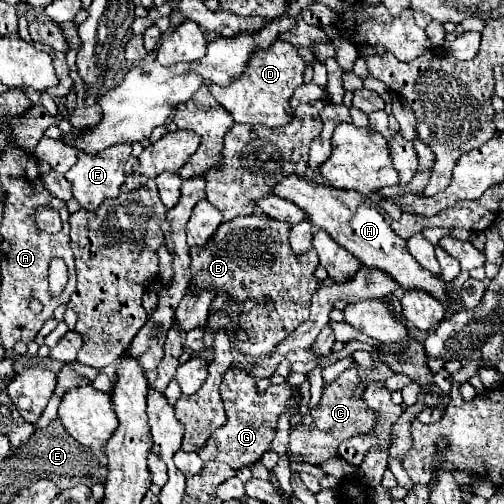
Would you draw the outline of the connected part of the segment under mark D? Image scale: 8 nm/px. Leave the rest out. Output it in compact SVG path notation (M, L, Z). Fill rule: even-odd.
M278 41L268 49L268 53L256 53L248 63L248 73L240 77L240 81L232 81L228 87L210 85L214 99L230 111L236 123L248 125L266 125L266 127L280 127L292 121L290 115L290 99L296 87L304 83L304 59L298 55L296 47L288 41Z

